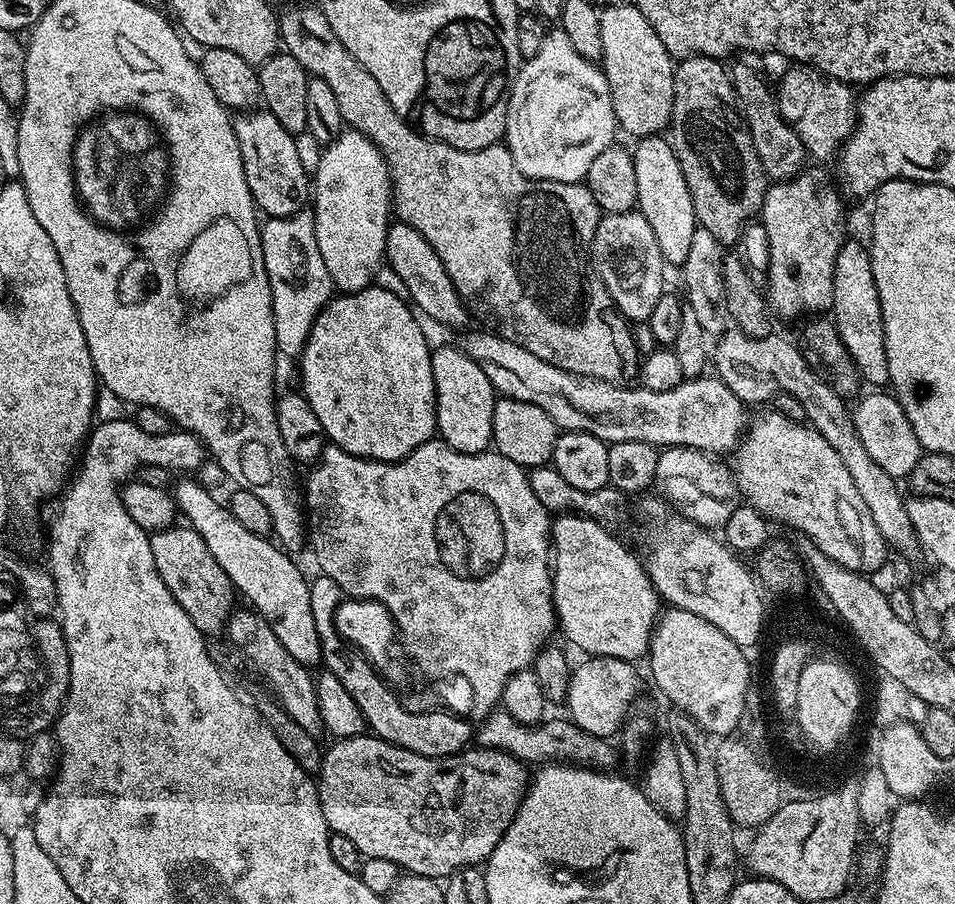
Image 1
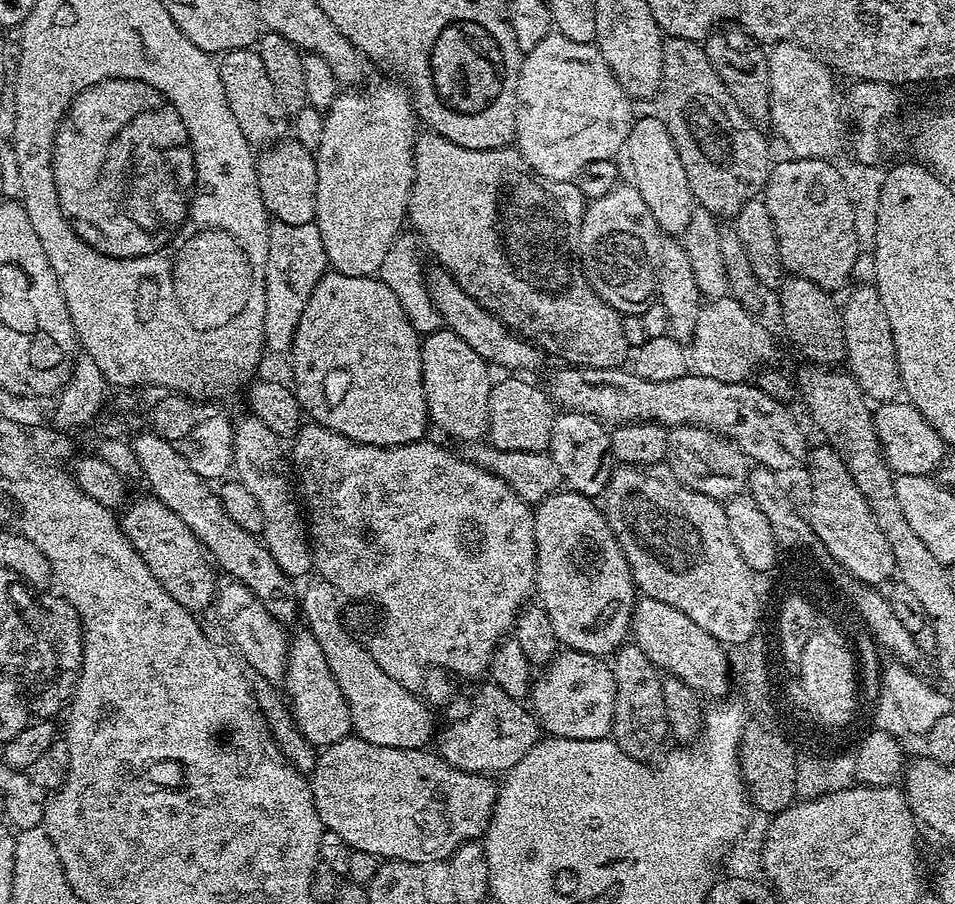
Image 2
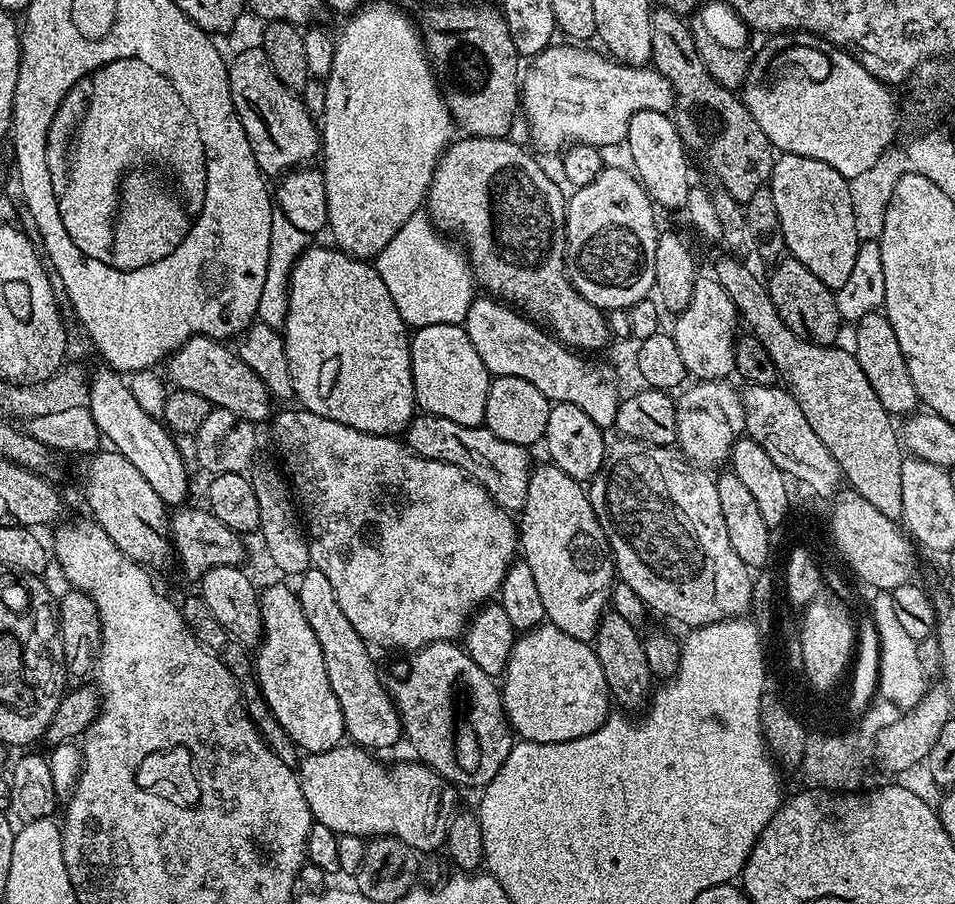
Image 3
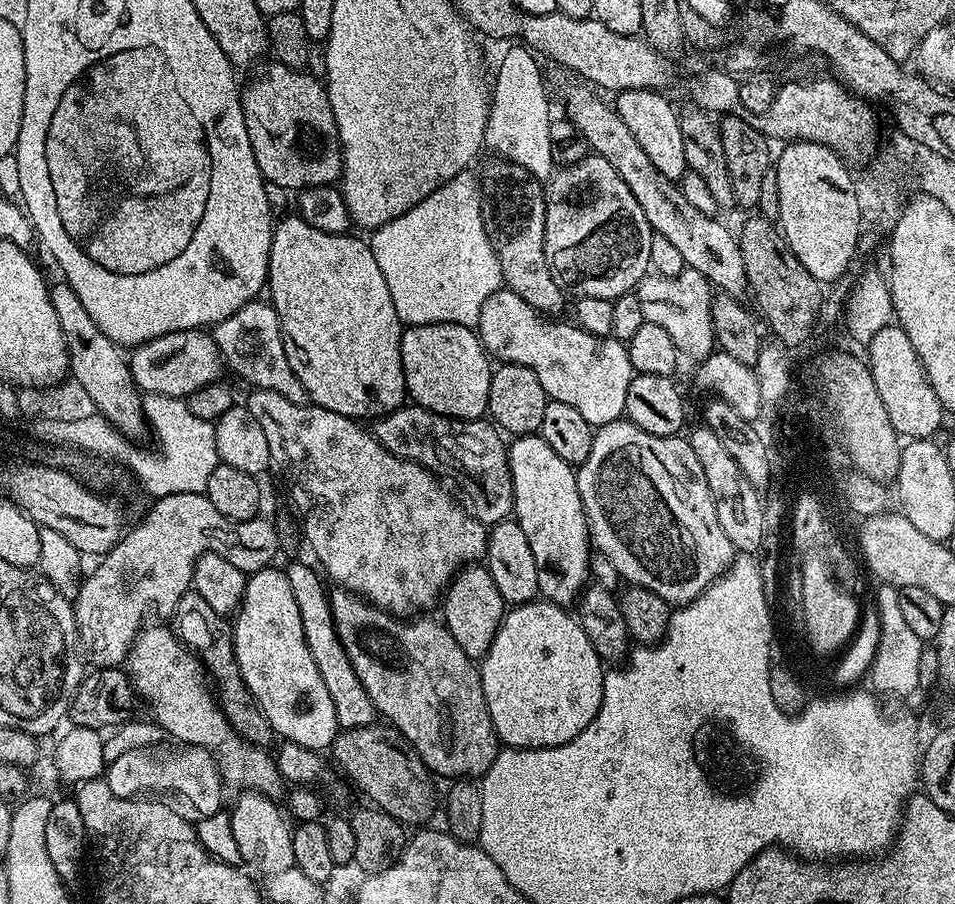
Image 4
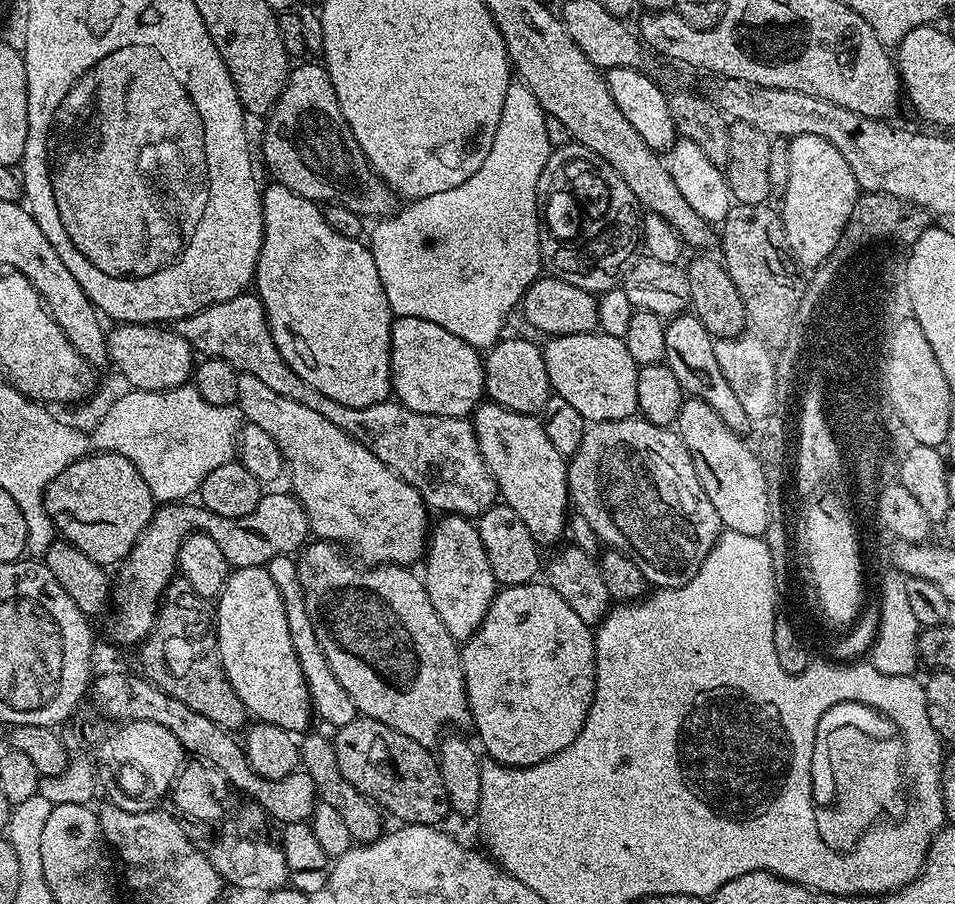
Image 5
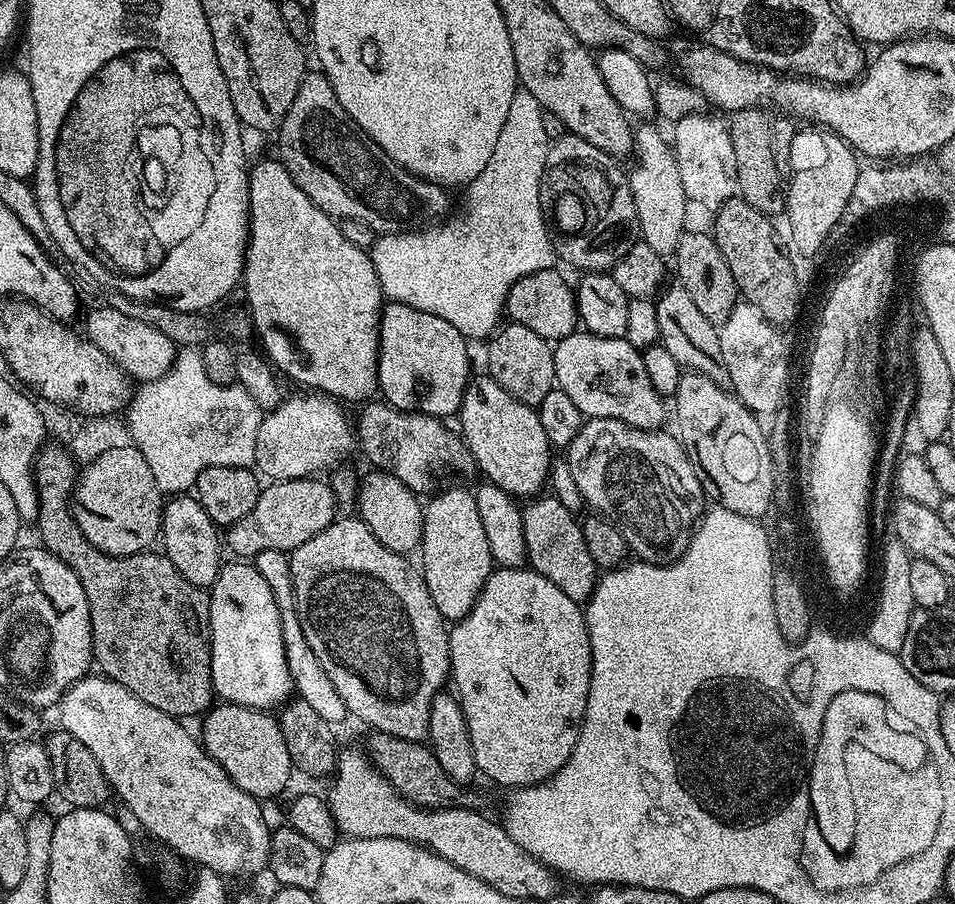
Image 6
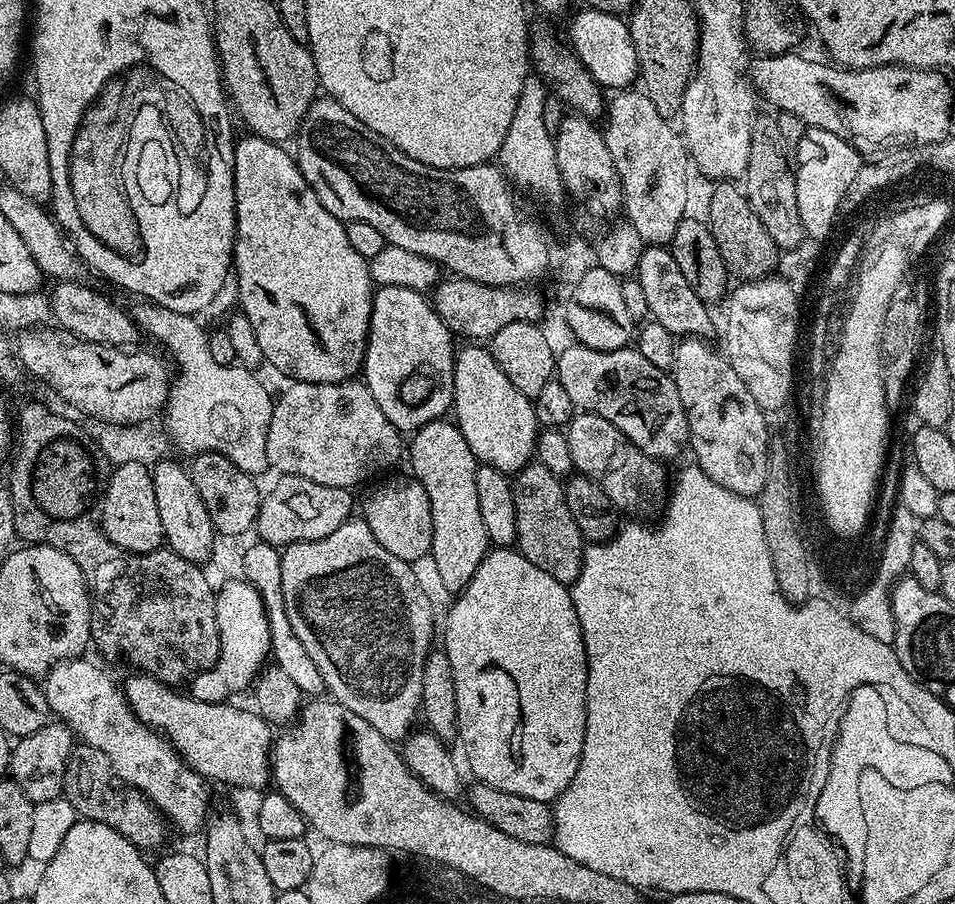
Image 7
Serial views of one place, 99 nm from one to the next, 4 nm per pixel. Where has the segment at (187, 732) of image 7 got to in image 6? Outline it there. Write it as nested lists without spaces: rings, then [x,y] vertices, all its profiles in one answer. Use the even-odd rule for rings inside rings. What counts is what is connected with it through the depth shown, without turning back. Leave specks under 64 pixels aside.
[[[220,702],[208,709],[203,720],[204,749],[241,790],[261,802],[274,799],[283,790],[284,775],[293,771],[294,765],[275,715],[259,708]]]

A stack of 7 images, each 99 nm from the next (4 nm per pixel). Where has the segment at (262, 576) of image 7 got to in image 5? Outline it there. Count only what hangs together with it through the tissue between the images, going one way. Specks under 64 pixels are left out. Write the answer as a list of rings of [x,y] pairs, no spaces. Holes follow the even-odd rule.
[[[291,555],[270,558],[266,567],[270,578],[274,578],[274,584],[282,594],[282,602],[286,606],[286,626],[290,626],[290,642],[294,642],[294,654],[298,654],[298,662],[302,666],[308,689],[312,694],[315,713],[319,719],[321,716],[326,723],[332,724],[333,729],[346,726],[358,716],[358,713],[354,702],[350,702],[350,694],[346,694],[346,690],[342,688],[342,682],[338,682],[338,678],[334,676],[334,670],[330,668],[330,662],[326,660],[322,646],[318,644],[318,634],[314,632],[314,622],[310,622],[306,598],[302,594],[296,560]]]

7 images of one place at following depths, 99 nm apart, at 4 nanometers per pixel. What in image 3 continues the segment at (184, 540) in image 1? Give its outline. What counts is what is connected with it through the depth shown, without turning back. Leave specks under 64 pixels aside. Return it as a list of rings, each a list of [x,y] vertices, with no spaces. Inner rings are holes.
[[[97,450],[85,455],[80,464],[80,488],[88,503],[91,519],[136,564],[149,569],[160,568],[171,557],[174,545],[170,539],[170,512],[158,498],[158,493],[150,487],[150,482],[142,478],[141,472],[133,466],[130,458],[122,458],[115,450]]]

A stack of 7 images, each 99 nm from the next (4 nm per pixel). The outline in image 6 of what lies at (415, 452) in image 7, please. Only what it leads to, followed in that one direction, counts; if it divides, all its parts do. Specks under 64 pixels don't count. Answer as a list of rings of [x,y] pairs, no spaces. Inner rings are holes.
[[[470,487],[439,492],[431,497],[429,504],[423,505],[423,541],[418,555],[424,559],[422,575],[434,606],[438,606],[445,621],[455,622],[470,614],[474,602],[478,602],[480,591],[494,570],[494,561],[478,514],[475,491]]]

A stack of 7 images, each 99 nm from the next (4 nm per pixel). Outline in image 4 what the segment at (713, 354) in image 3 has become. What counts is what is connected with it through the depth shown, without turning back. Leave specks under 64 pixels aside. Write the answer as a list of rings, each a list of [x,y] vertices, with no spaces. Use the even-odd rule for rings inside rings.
[[[685,266],[676,276],[662,276],[649,274],[636,285],[634,289],[638,302],[642,302],[642,312],[645,321],[657,324],[674,338],[676,351],[685,357],[693,356],[696,362],[703,361],[704,357],[711,356],[716,344],[716,334],[712,329],[712,302],[714,289],[708,279],[698,270]]]

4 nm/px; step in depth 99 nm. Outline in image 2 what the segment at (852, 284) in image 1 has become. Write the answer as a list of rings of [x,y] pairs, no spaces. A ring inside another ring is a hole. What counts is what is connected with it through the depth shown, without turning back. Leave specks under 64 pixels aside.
[[[871,283],[860,284],[848,296],[848,301],[843,301],[842,311],[844,313],[844,333],[846,334],[846,368],[851,376],[858,382],[860,391],[864,393],[865,397],[872,402],[887,402],[895,400],[901,395],[902,389],[900,387],[900,375],[898,374],[898,358],[894,354],[894,334],[890,334],[890,321],[886,319],[886,310],[882,306],[882,298],[878,294],[878,290]]]

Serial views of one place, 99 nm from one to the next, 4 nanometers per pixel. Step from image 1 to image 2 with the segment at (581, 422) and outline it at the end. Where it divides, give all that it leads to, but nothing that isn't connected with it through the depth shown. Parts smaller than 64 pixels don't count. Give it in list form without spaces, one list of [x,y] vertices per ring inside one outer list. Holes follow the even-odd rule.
[[[560,366],[560,369],[546,383],[549,400],[560,410],[571,410],[596,417],[608,426],[633,424],[639,420],[651,420],[653,424],[662,424],[671,430],[682,424],[694,424],[698,428],[709,428],[718,432],[726,440],[740,447],[749,461],[765,468],[773,468],[776,472],[787,474],[791,468],[800,464],[804,455],[807,457],[808,444],[800,433],[794,417],[788,413],[785,405],[774,402],[774,398],[762,394],[755,383],[718,382],[718,378],[706,378],[689,374],[682,378],[674,378],[674,382],[646,382],[646,378],[638,378],[632,371],[618,368],[582,368],[579,366]]]

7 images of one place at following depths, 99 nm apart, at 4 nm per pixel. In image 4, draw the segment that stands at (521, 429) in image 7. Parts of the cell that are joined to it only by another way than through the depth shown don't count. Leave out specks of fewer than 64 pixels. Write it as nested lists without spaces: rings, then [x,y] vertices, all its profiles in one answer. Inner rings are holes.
[[[539,434],[515,437],[508,444],[508,465],[514,486],[514,519],[522,526],[526,539],[530,541],[530,550],[534,553],[534,562],[538,566],[538,586],[540,596],[552,604],[572,606],[580,599],[582,589],[589,583],[591,558],[594,545],[588,534],[588,519],[584,513],[584,503],[578,494],[576,468],[567,464]]]

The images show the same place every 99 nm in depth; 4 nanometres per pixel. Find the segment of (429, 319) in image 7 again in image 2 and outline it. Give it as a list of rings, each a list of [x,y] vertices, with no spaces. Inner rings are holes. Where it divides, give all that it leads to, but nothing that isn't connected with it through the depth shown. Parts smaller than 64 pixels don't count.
[[[441,326],[437,332],[427,333],[420,345],[422,354],[422,382],[426,390],[428,418],[448,436],[463,442],[480,442],[488,435],[490,390],[494,383],[490,365],[485,362],[458,334]]]

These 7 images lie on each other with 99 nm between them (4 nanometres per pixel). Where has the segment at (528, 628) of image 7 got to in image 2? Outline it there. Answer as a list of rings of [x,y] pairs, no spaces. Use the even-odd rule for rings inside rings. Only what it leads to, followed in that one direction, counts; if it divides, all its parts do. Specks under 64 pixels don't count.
[[[560,650],[543,672],[544,676],[535,677],[530,708],[548,736],[560,736],[563,740],[602,740],[611,733],[616,687],[607,659]]]

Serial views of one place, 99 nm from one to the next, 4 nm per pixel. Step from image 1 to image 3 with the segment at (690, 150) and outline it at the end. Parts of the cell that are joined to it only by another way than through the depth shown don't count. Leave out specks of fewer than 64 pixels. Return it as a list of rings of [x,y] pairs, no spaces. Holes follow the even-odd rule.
[[[659,6],[652,9],[651,67],[672,83],[674,119],[685,149],[697,152],[708,168],[720,179],[719,187],[735,200],[746,202],[754,190],[765,187],[772,179],[774,149],[731,88],[724,88],[708,72],[694,46],[690,24],[681,13]]]

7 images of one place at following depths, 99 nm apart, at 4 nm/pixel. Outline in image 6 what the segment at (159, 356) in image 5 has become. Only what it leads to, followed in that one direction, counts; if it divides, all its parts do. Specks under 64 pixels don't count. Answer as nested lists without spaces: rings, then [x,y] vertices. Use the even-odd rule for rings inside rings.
[[[96,307],[89,314],[83,331],[87,339],[96,344],[98,350],[102,350],[102,354],[106,354],[106,358],[110,358],[123,368],[125,376],[136,382],[147,382],[162,378],[162,374],[170,370],[170,366],[176,360],[178,345],[170,338],[166,338],[162,330],[154,330],[154,326],[146,326],[146,322],[126,318],[126,314],[121,314],[113,308]]]

